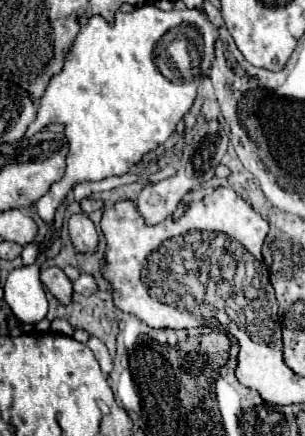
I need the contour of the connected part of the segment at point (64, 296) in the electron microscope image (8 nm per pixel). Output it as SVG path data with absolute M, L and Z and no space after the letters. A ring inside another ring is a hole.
M47 267L41 271L41 283L55 295L61 305L69 305L73 297L73 287L67 275L59 267Z

